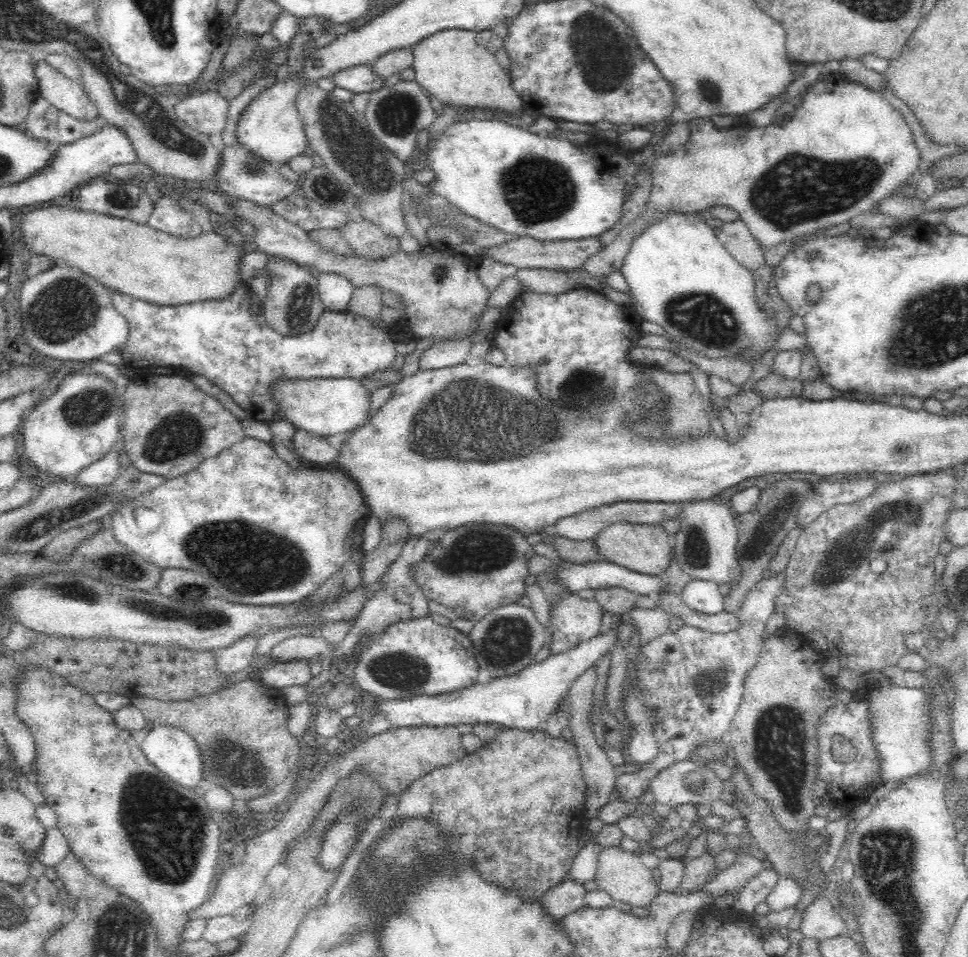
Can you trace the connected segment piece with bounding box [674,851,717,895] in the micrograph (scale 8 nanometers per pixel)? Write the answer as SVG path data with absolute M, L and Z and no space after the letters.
M707 851L693 859L685 857L682 861L685 871L680 886L674 890L676 894L690 894L717 875L714 857Z

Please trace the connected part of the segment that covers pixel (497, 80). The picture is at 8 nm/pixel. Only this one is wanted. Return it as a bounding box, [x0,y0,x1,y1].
[408,29,526,114]

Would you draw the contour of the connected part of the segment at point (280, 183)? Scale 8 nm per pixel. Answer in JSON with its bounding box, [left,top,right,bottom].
[215,146,296,206]

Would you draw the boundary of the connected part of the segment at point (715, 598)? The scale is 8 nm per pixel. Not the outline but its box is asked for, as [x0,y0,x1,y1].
[682,579,724,614]

